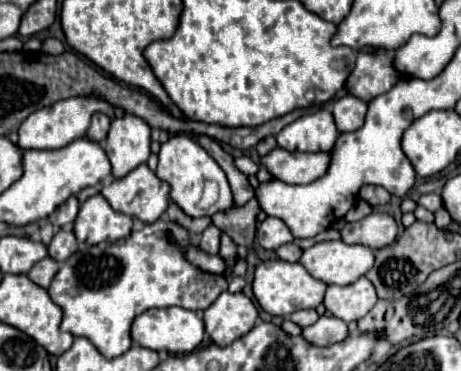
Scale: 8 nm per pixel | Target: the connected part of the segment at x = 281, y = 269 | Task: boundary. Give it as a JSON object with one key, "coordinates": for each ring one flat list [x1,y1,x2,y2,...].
{"coordinates":[[282,260,262,262,256,268,256,276,252,284,254,296,258,304,262,306,262,310,274,316,290,316,292,312,302,310,302,308,316,308,318,304,322,304,326,288,328,284,322,280,316,280,300,262,292,264,292,262,282,262]]}

